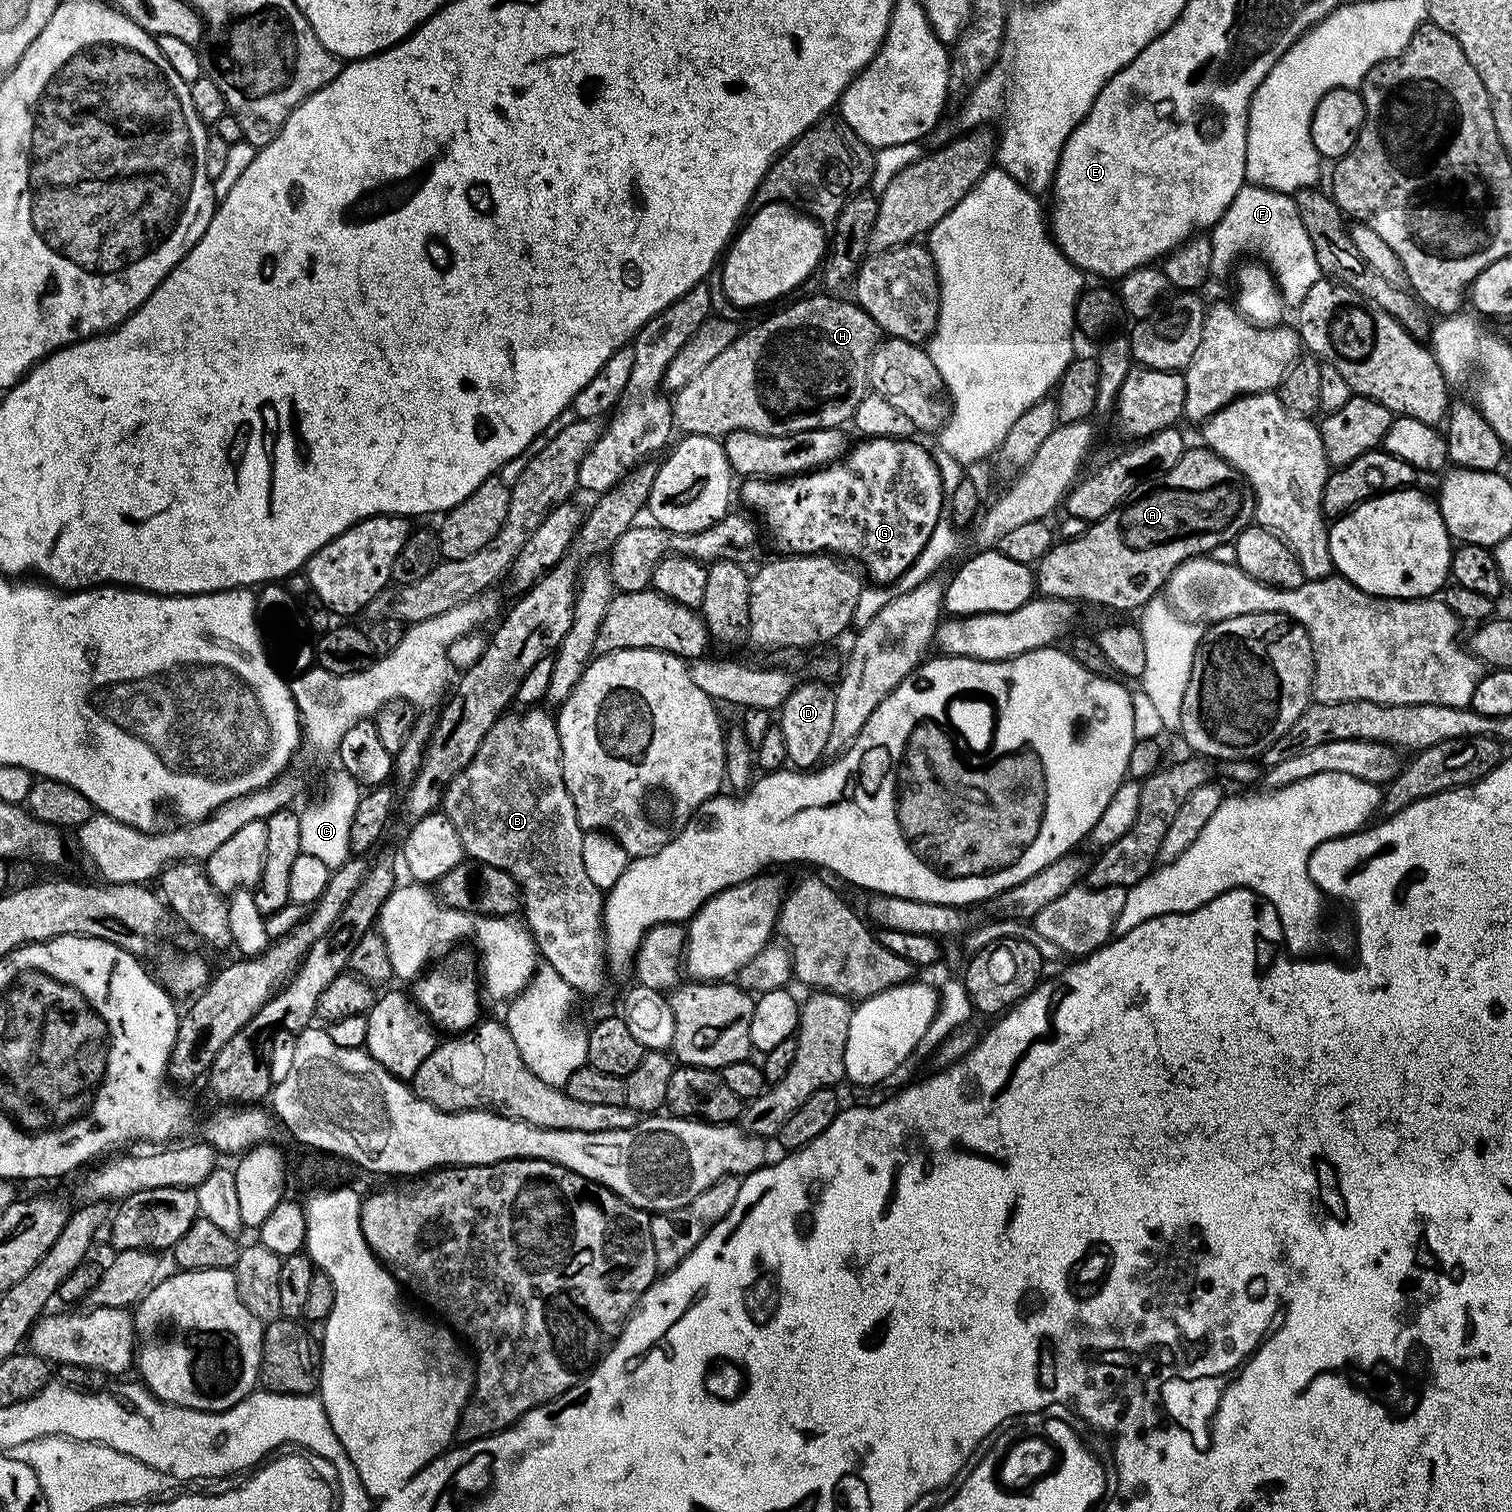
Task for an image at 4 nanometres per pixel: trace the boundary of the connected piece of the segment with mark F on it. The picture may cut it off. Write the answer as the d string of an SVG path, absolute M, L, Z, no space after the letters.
M1245 184L1235 195L1226 214L1212 226L1208 237L1212 250L1210 273L1213 277L1229 275L1235 265L1234 260L1252 249L1262 256L1260 258L1272 273L1287 307L1298 308L1310 287L1322 278L1314 246L1298 214L1296 201L1287 193Z

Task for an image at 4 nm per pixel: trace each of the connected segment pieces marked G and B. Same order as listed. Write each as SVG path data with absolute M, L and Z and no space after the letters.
M873 436L859 442L861 444L853 448L851 445L843 458L814 472L783 478L745 479L741 488L739 485L738 500L745 504L745 509L753 508L748 510L755 513L762 524L764 519L767 539L768 536L772 539L777 553L835 554L849 561L857 560L852 562L859 565L866 576L868 571L872 579L869 581L883 586L898 579L914 562L914 558L922 554L926 542L930 542L930 534L934 534L934 526L938 526L945 515L946 493L935 455L931 451L928 453L922 445L915 444L915 439L895 440Z
M532 706L527 710L520 710L517 716L512 716L513 714L505 714L500 717L499 720L494 722L494 726L490 726L490 730L486 734L486 738L478 746L478 750L474 754L470 763L468 763L463 770L460 771L458 775L450 782L448 789L444 792L444 803L442 805L442 812L448 816L450 822L454 824L454 829L458 832L458 838L461 839L461 846L464 847L465 853L471 859L481 860L483 864L489 864L490 866L498 866L498 870L506 870L513 878L518 882L520 887L520 898L522 901L522 916L525 916L528 921L526 921L526 927L529 932L532 933L533 940L536 941L536 951L543 958L543 961L550 963L554 966L554 969L558 970L558 974L562 976L572 987L576 994L582 994L585 992L586 995L592 996L595 992L600 992L604 988L604 968L606 972L606 949L604 946L604 901L606 899L605 893L598 886L594 886L594 882L590 882L590 874L586 874L586 862L582 862L582 842L584 841L585 829L581 828L578 822L578 814L574 810L574 798L570 798L570 790L566 790L566 782L562 778L562 762L560 761L560 739L558 738L558 730L556 729L556 718L555 715L550 711L543 712L543 707Z

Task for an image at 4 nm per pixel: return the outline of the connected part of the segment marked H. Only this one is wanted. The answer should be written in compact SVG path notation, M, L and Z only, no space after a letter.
M827 294L819 295L808 296L805 300L800 300L797 304L792 304L789 308L784 308L781 312L766 317L761 324L756 324L753 328L745 327L739 338L734 342L730 342L730 346L726 346L726 350L722 350L722 354L718 354L718 358L714 358L714 362L710 362L710 366L704 367L692 381L686 382L686 386L682 386L682 390L678 390L671 397L672 419L675 427L679 431L681 428L681 433L689 436L723 438L730 435L734 430L766 434L767 436L789 436L806 430L814 430L815 428L840 428L844 426L844 423L847 425L852 419L854 410L858 410L858 402L862 402L862 398L868 395L870 391L868 367L870 366L872 351L875 350L882 333L876 327L874 318L870 318L870 314L866 314L866 310L851 299Z

